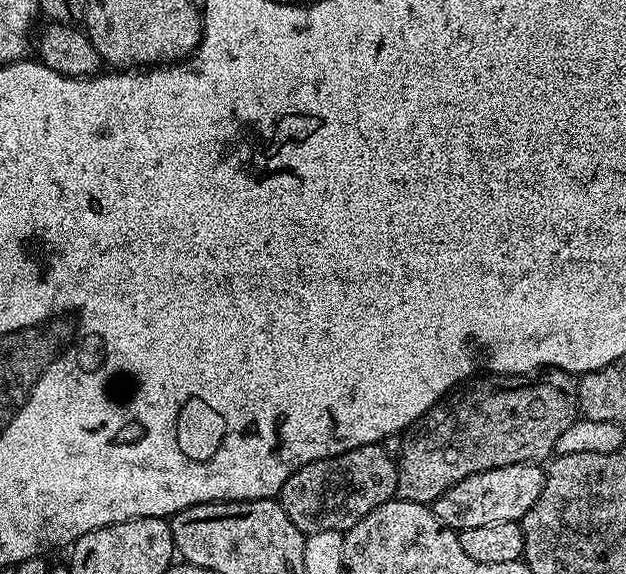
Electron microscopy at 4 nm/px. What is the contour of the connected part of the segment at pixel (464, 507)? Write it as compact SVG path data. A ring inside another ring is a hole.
M539 463L515 464L479 472L447 488L437 500L432 501L430 507L447 528L457 530L490 526L494 522L519 522L526 510L538 502L538 494L542 494L544 485L544 474L545 469Z

